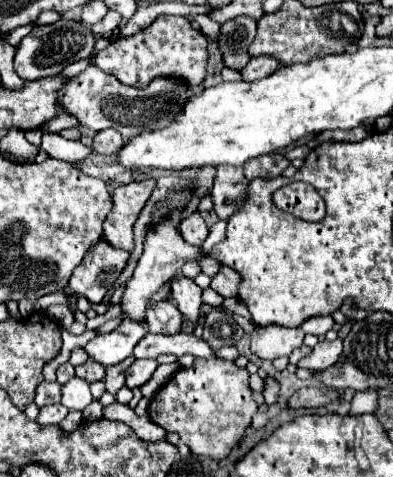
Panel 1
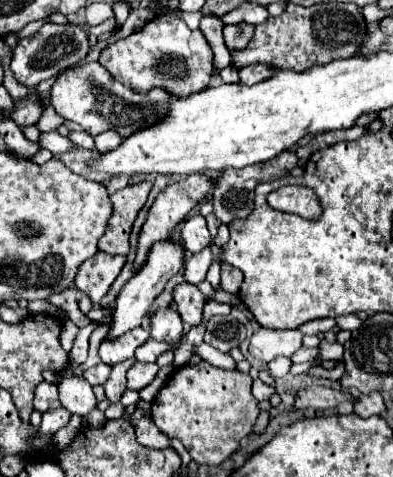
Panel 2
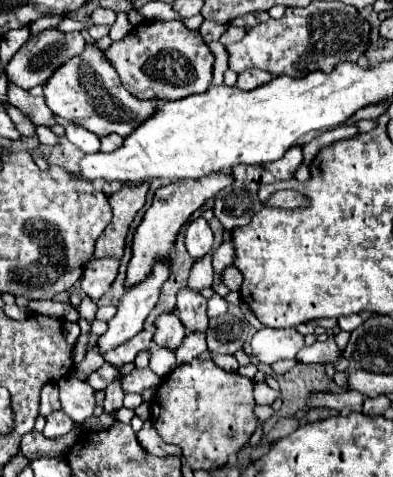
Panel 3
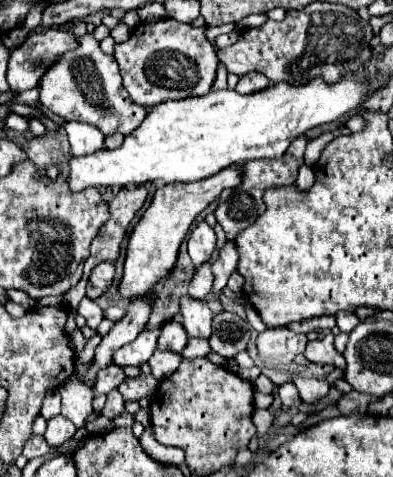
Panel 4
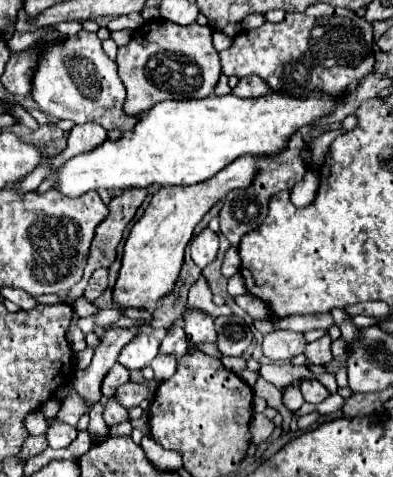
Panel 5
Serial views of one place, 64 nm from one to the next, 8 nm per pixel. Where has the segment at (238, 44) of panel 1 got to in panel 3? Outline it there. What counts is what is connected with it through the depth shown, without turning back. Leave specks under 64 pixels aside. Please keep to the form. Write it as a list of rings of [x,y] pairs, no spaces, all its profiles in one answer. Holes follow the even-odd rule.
[[[228,26],[228,30],[222,36],[222,44],[230,46],[234,42],[240,42],[246,36],[246,28],[244,26]]]

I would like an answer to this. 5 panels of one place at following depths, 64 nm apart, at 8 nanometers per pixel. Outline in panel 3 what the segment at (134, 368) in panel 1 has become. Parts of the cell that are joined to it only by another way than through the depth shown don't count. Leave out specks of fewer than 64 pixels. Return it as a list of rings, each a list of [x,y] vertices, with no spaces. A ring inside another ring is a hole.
[[[134,368],[128,376],[124,376],[122,388],[124,388],[124,392],[142,394],[142,390],[152,388],[158,382],[160,382],[160,376],[156,372],[152,372],[150,368]]]

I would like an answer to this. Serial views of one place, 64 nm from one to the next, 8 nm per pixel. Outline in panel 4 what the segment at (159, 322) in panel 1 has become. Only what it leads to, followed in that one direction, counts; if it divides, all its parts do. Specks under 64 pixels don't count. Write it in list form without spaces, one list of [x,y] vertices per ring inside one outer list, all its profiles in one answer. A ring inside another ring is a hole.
[[[166,320],[160,326],[160,336],[158,336],[158,348],[160,350],[170,350],[170,352],[182,352],[188,342],[188,334],[184,326],[178,320]]]

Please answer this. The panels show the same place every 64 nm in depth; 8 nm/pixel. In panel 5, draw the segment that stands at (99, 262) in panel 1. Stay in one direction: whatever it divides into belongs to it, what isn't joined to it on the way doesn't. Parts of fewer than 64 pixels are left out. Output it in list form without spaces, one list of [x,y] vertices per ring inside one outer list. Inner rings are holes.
[[[98,268],[98,270],[94,270],[94,276],[88,280],[84,296],[90,302],[94,302],[106,288],[108,288],[108,268]]]

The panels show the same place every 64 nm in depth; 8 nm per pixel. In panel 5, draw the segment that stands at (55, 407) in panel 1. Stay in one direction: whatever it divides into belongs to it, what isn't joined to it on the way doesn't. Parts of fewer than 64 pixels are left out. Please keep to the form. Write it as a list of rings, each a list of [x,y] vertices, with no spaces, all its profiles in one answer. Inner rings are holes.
[[[52,420],[48,424],[48,432],[46,432],[46,438],[48,438],[48,446],[50,448],[66,448],[70,446],[70,442],[76,438],[78,430],[62,420]]]

